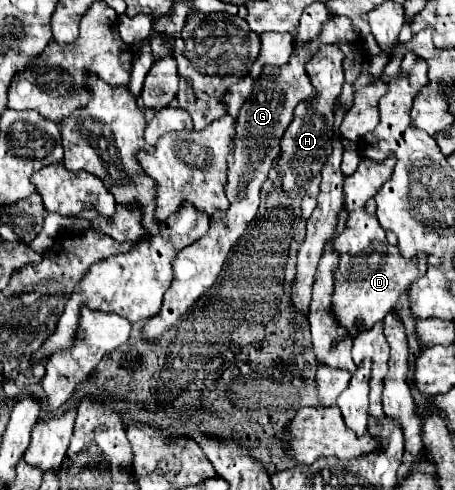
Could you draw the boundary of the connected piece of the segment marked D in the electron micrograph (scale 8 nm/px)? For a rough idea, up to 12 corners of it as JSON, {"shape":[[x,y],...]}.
{"shape":[[361,158],[345,178],[349,220],[333,312],[355,334],[425,274],[385,238],[367,202],[395,160]]}

